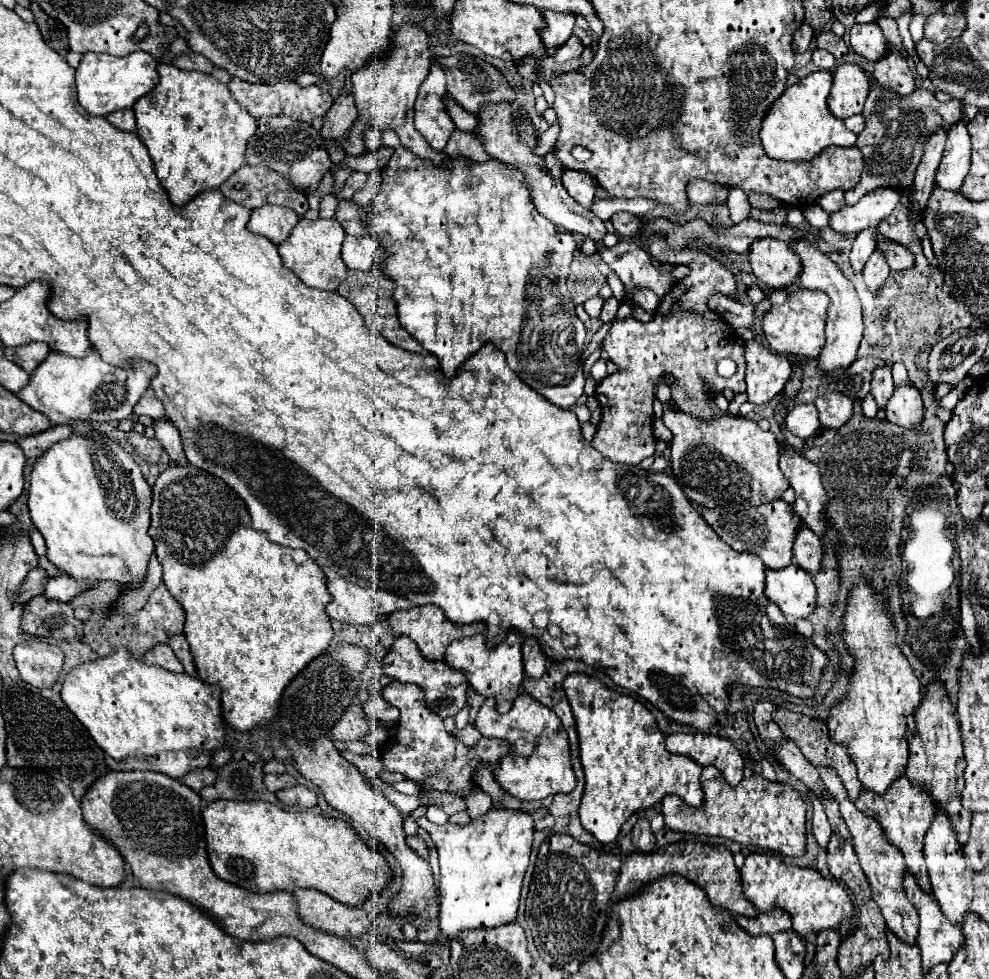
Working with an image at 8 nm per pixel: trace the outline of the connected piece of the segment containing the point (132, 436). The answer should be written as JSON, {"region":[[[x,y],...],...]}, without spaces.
{"region":[[[128,432],[128,442],[150,462],[150,464],[158,464],[164,448],[154,440],[154,438],[148,438],[146,434],[138,434],[138,432]]]}

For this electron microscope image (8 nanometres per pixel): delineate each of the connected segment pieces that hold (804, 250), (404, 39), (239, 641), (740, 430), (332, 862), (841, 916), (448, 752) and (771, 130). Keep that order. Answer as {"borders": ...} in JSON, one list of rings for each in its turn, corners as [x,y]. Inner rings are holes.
{"borders":[[[[788,242],[792,250],[800,256],[802,262],[802,272],[800,272],[800,282],[808,290],[822,290],[830,298],[830,308],[828,308],[828,320],[826,320],[826,344],[820,352],[820,370],[832,372],[836,368],[848,368],[856,360],[856,350],[862,340],[862,308],[858,294],[850,280],[842,274],[842,270],[824,254],[818,246],[812,246],[812,242]]],[[[404,24],[396,30],[392,38],[392,52],[384,60],[374,60],[366,68],[352,74],[352,98],[358,108],[358,116],[370,128],[394,130],[400,142],[418,154],[420,158],[430,158],[434,164],[446,162],[448,156],[432,150],[428,142],[414,128],[414,102],[418,88],[428,76],[428,66],[432,62],[432,52],[428,50],[428,36],[416,24]]],[[[190,464],[166,468],[158,476],[158,480],[152,488],[152,494],[154,494],[154,500],[152,500],[152,508],[150,508],[150,512],[152,512],[150,536],[156,542],[156,556],[164,568],[164,584],[172,592],[172,596],[182,604],[182,608],[186,612],[184,634],[186,634],[186,640],[188,640],[192,656],[194,656],[198,678],[204,680],[206,684],[218,684],[222,688],[222,718],[232,730],[250,732],[258,726],[264,726],[278,714],[280,694],[284,692],[284,686],[288,686],[288,682],[292,682],[292,678],[296,678],[296,674],[300,674],[300,670],[304,670],[302,666],[308,666],[308,662],[312,662],[312,658],[318,658],[322,652],[326,652],[334,638],[330,618],[324,612],[324,606],[332,600],[326,590],[326,576],[324,576],[322,568],[304,550],[278,546],[278,544],[270,542],[264,532],[256,532],[252,528],[252,520],[250,520],[250,514],[248,514],[242,498],[232,488],[228,488],[220,478],[216,478],[200,468],[194,468]]],[[[664,404],[662,420],[674,436],[670,442],[670,462],[672,462],[674,478],[690,500],[700,502],[706,508],[730,508],[736,512],[736,510],[746,510],[750,506],[760,506],[778,500],[786,492],[788,480],[778,468],[780,442],[772,432],[764,432],[758,426],[758,422],[742,416],[732,416],[732,414],[720,414],[720,416],[716,414],[710,422],[704,422],[702,418],[694,418],[692,414],[682,412],[676,404],[674,408]]],[[[222,800],[208,804],[202,810],[202,820],[208,862],[214,874],[252,892],[316,888],[342,904],[362,906],[370,894],[382,892],[392,876],[384,858],[366,848],[340,818],[292,812],[262,800]]],[[[760,852],[748,854],[740,870],[740,876],[748,900],[762,912],[770,908],[786,910],[792,916],[794,922],[792,928],[800,936],[804,936],[810,930],[820,932],[820,930],[838,928],[840,922],[844,922],[854,914],[854,906],[844,886],[838,886],[836,880],[824,878],[814,868],[790,866],[784,860],[780,860],[778,854],[760,854]]],[[[392,682],[384,688],[382,698],[400,710],[400,720],[396,728],[388,732],[386,744],[380,746],[384,768],[404,774],[404,778],[418,784],[422,792],[438,790],[466,798],[468,794],[476,792],[474,776],[478,766],[484,764],[490,772],[494,772],[496,762],[500,762],[500,758],[504,758],[504,754],[512,750],[508,742],[484,736],[474,746],[462,744],[454,734],[446,732],[444,720],[436,718],[436,714],[428,710],[428,704],[424,702],[424,690],[420,690],[420,686]]],[[[818,70],[802,78],[798,84],[784,90],[784,94],[772,102],[768,114],[762,118],[760,142],[764,152],[776,160],[810,160],[820,154],[826,146],[854,146],[856,134],[850,132],[842,120],[832,116],[826,106],[830,94],[832,74]]]]}

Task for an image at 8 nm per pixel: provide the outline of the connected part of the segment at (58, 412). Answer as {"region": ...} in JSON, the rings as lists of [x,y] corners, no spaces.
{"region":[[[90,348],[82,358],[50,352],[42,366],[30,376],[30,384],[18,392],[18,398],[34,410],[46,414],[54,426],[70,424],[72,420],[112,422],[132,416],[134,404],[150,386],[154,374],[156,368],[142,360],[132,360],[130,368],[110,366],[94,348]]]}

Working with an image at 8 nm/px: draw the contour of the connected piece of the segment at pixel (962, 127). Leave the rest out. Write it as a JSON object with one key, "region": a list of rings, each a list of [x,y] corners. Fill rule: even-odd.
{"region":[[[956,122],[948,130],[946,150],[936,172],[936,186],[944,190],[960,190],[970,170],[970,134],[966,122]]]}

